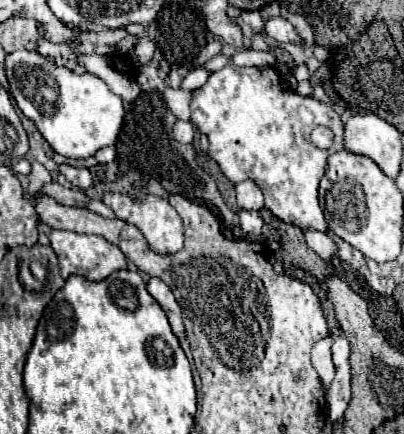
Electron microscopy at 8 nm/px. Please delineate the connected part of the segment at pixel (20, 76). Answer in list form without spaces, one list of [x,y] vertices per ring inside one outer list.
[[[18,50],[6,56],[6,76],[10,82],[10,94],[14,96],[18,108],[24,112],[24,116],[28,116],[36,124],[36,128],[42,132],[42,136],[48,140],[48,144],[54,148],[56,154],[84,160],[94,156],[100,148],[116,144],[124,120],[122,98],[116,96],[98,76],[88,72],[76,76],[68,68],[58,68],[50,58],[40,56],[38,52],[30,54],[28,50]]]

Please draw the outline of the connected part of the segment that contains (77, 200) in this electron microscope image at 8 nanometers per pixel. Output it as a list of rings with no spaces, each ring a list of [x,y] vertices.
[[[48,182],[42,186],[42,194],[48,194],[50,198],[54,198],[58,204],[64,204],[64,206],[84,206],[88,202],[88,196],[78,190],[78,188],[66,188],[58,182]]]

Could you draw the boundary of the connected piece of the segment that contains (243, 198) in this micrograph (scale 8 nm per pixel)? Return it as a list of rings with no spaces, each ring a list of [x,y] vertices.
[[[250,180],[236,184],[236,196],[238,196],[238,206],[242,210],[260,210],[264,206],[262,190]]]

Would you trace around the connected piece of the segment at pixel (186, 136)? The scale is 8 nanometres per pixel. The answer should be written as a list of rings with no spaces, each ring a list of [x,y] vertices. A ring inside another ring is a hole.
[[[176,122],[172,134],[180,144],[192,144],[194,142],[194,126],[190,122]]]

